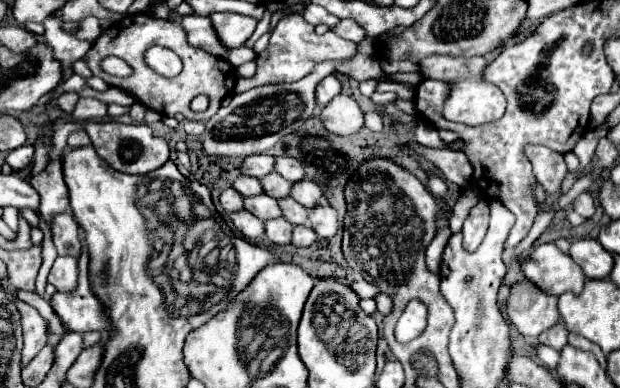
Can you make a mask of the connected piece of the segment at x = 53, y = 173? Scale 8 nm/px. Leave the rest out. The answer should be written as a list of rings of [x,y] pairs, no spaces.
[[[63,156],[51,158],[49,164],[45,166],[45,170],[31,178],[33,188],[41,196],[39,214],[48,224],[55,215],[69,212],[69,196],[67,196],[67,184],[63,182],[61,160],[63,160]]]

